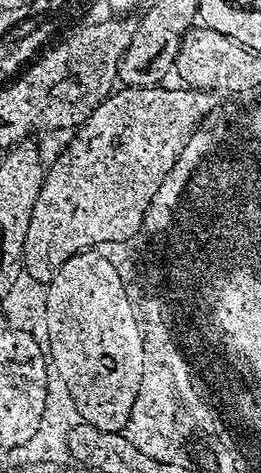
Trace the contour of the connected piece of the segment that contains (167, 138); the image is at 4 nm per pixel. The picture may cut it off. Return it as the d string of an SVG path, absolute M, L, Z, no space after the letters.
M166 85L159 86L121 86L107 96L105 100L94 109L87 121L81 124L63 150L53 158L49 164L43 181L43 187L38 192L38 199L34 203L34 215L30 215L30 227L26 227L26 243L24 244L24 268L32 281L47 283L52 276L60 270L62 263L69 261L76 253L93 250L95 241L106 242L112 238L128 237L136 232L140 223L144 205L148 197L94 197L96 182L100 182L100 167L106 163L112 165L108 181L120 183L124 191L132 187L134 193L142 193L142 185L152 185L146 193L154 193L160 183L160 177L172 165L176 153L183 146L188 145L197 132L204 117L213 116L219 108L219 96L215 93L202 92L201 89L168 89Z

